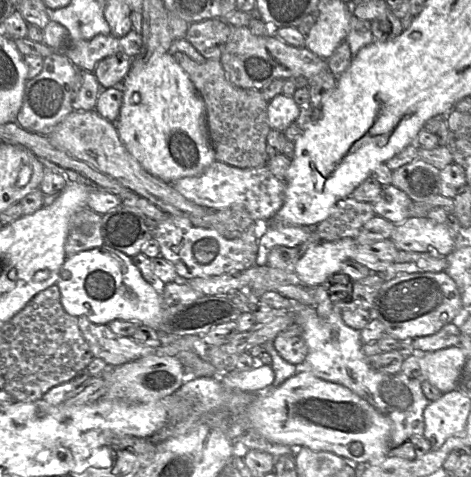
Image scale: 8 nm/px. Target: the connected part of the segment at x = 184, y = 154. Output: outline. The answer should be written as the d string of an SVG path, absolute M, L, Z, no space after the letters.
M172 53L153 55L147 61L134 57L122 81L122 90L123 100L115 121L116 129L127 150L148 173L173 183L184 177L199 175L215 161L207 133L204 102Z

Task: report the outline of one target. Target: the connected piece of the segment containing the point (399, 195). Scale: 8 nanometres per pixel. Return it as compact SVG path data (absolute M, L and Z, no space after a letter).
M393 184L385 186L379 198L372 203L376 215L400 224L411 216L411 199Z

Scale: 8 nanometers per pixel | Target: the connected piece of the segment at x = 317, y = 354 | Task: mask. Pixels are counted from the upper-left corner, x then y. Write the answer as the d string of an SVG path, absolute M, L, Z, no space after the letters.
M294 304L293 308L295 321L303 328L302 338L307 346L307 355L304 362L297 366L284 360L272 342L264 343L262 347L272 357L271 367L275 373L274 381L268 389L278 387L299 369L310 371L316 377L347 387L389 418L392 446L397 446L412 436L424 436L423 412L430 401L423 394L421 379L411 379L400 373L382 373L370 366L362 351L364 343L360 331L345 324L341 311L334 309L328 316L321 317L312 306Z

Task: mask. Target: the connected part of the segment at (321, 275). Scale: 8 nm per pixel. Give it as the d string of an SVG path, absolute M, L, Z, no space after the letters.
M354 238L320 241L309 247L295 262L294 272L308 285L322 285L340 272L355 244Z

